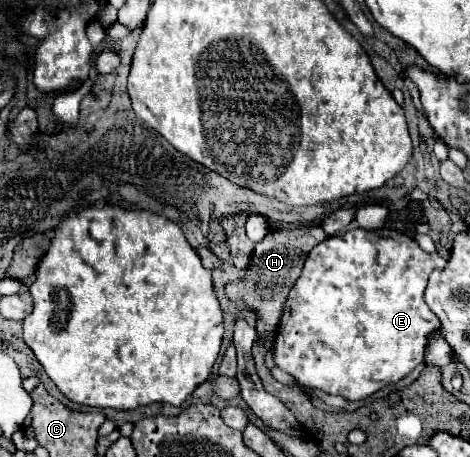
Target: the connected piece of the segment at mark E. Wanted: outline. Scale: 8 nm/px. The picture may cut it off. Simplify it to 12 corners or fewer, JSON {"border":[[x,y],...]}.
{"border":[[396,231],[316,245],[274,361],[360,401],[424,363],[448,261]]}

